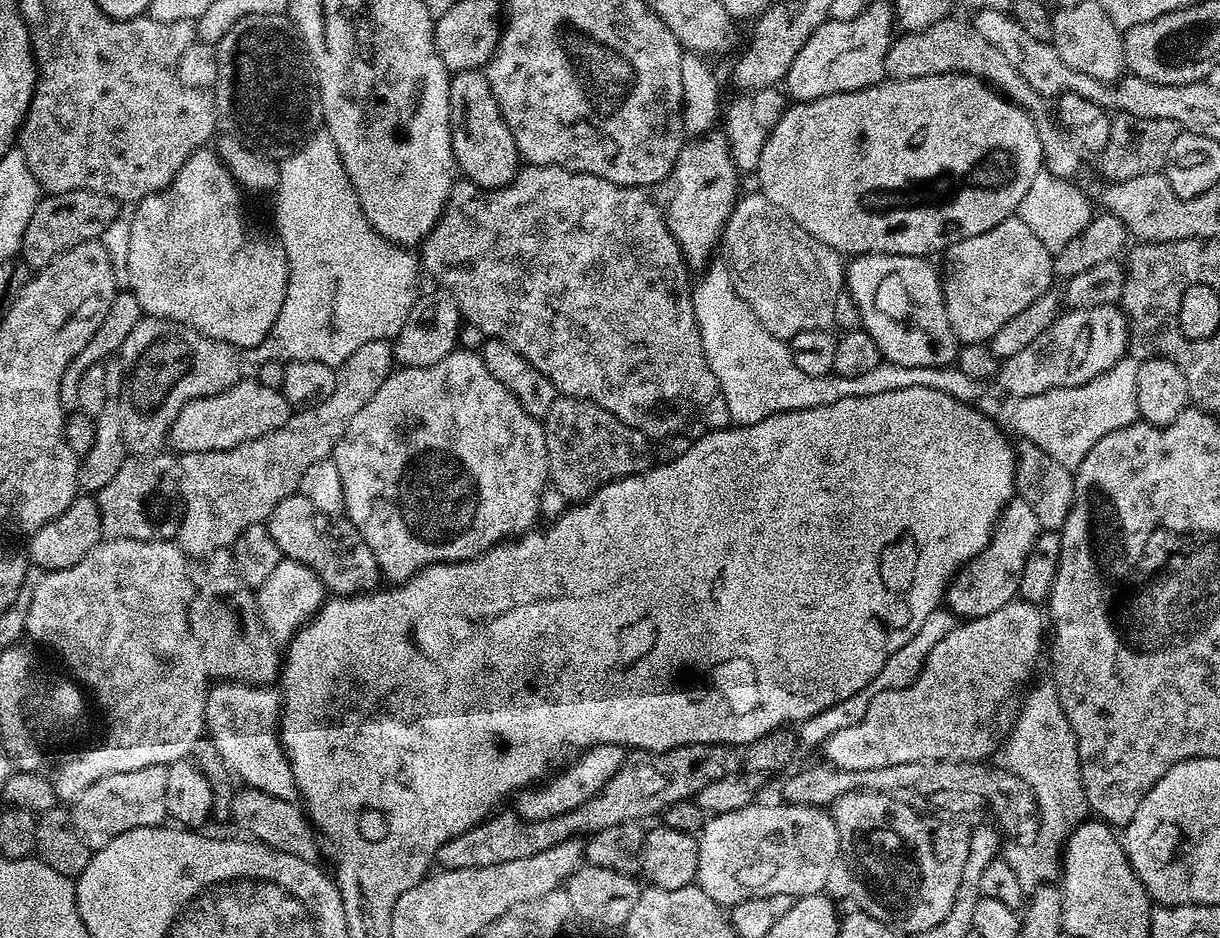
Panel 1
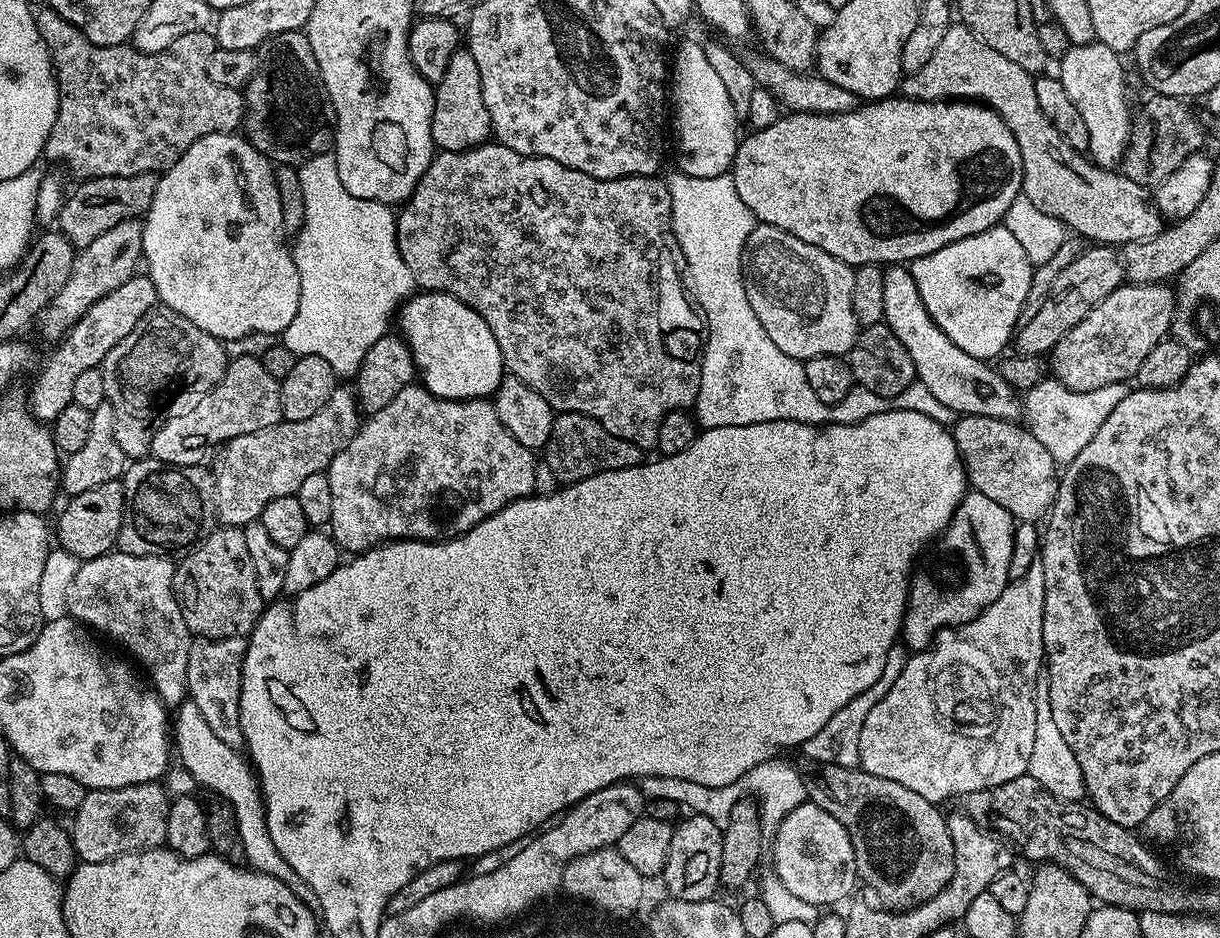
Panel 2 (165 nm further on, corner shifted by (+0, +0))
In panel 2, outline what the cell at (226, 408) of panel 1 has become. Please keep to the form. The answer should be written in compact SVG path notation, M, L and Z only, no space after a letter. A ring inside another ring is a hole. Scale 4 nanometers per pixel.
M234 356L229 359L228 371L220 383L204 395L198 406L186 410L186 414L178 414L178 418L170 418L170 422L154 434L150 456L154 460L175 464L177 468L203 465L204 455L211 448L219 449L242 434L266 430L266 426L279 424L283 419L280 381L266 374L266 366L262 366L258 356Z

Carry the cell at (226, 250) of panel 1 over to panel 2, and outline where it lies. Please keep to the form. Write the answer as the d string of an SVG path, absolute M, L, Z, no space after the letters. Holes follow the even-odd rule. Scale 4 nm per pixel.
M219 132L218 134L206 134L206 138L198 138L198 142L194 142L194 146L190 146L190 150L186 150L182 154L182 158L178 158L178 162L174 162L164 169L162 175L157 179L154 202L150 202L148 211L142 217L142 223L144 225L142 260L146 265L146 275L154 282L157 301L163 307L182 314L182 318L194 322L194 326L198 326L198 330L206 330L206 334L217 336L223 342L259 332L283 334L286 326L290 326L290 322L294 322L294 314L298 314L300 279L289 241L284 241L286 233L282 222L282 198L278 198L276 168L271 160L268 160L248 141L247 136L236 132Z

